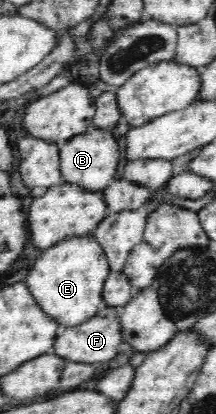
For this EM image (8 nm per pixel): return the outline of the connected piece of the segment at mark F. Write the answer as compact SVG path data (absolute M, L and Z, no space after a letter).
M103 302L98 314L94 318L88 319L84 324L80 323L78 326L61 325L54 341L56 354L70 360L70 362L84 362L84 364L112 360L118 354L118 346L124 342L122 330L120 330L119 312L120 310L110 308Z

